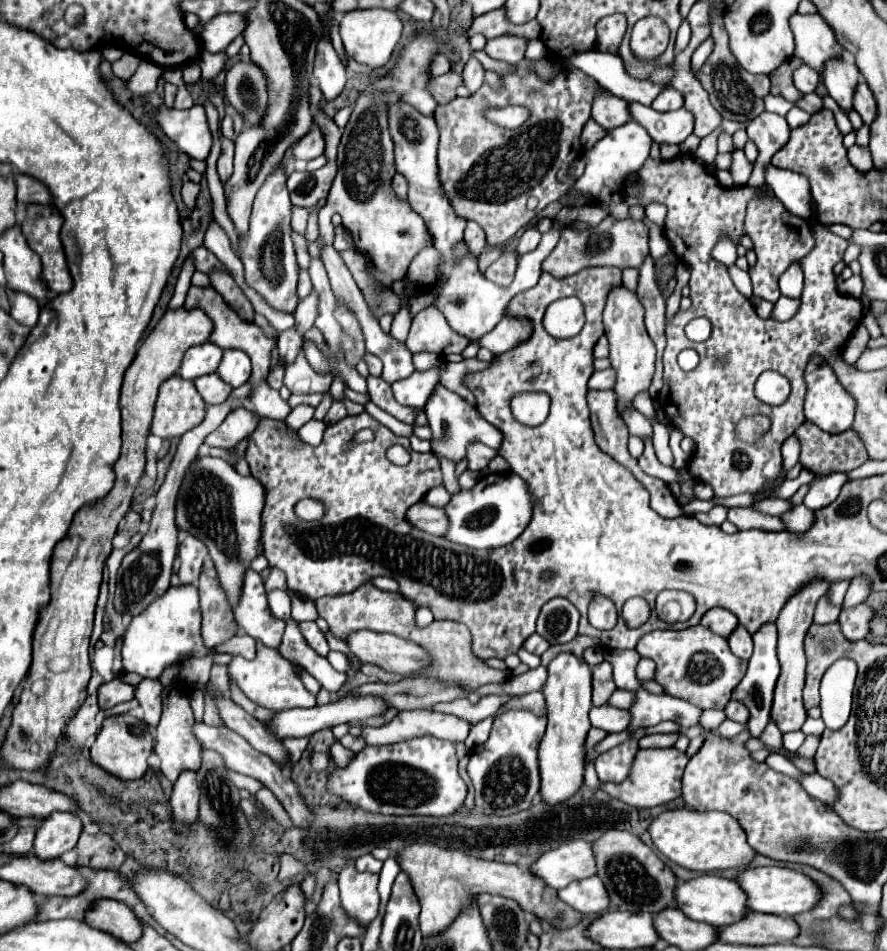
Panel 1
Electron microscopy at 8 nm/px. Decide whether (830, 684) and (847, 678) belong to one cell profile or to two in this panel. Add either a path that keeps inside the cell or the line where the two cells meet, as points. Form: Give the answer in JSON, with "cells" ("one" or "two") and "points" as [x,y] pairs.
{"cells":"one","points":[[838,682]]}

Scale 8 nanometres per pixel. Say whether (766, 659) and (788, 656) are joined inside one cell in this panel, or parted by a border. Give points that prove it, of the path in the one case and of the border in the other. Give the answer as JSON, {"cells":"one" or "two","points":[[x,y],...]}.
{"cells":"two","points":[[771,722],[770,711],[773,701],[773,694],[780,674],[780,662],[776,653],[776,647],[778,644],[778,632],[775,623]]}

